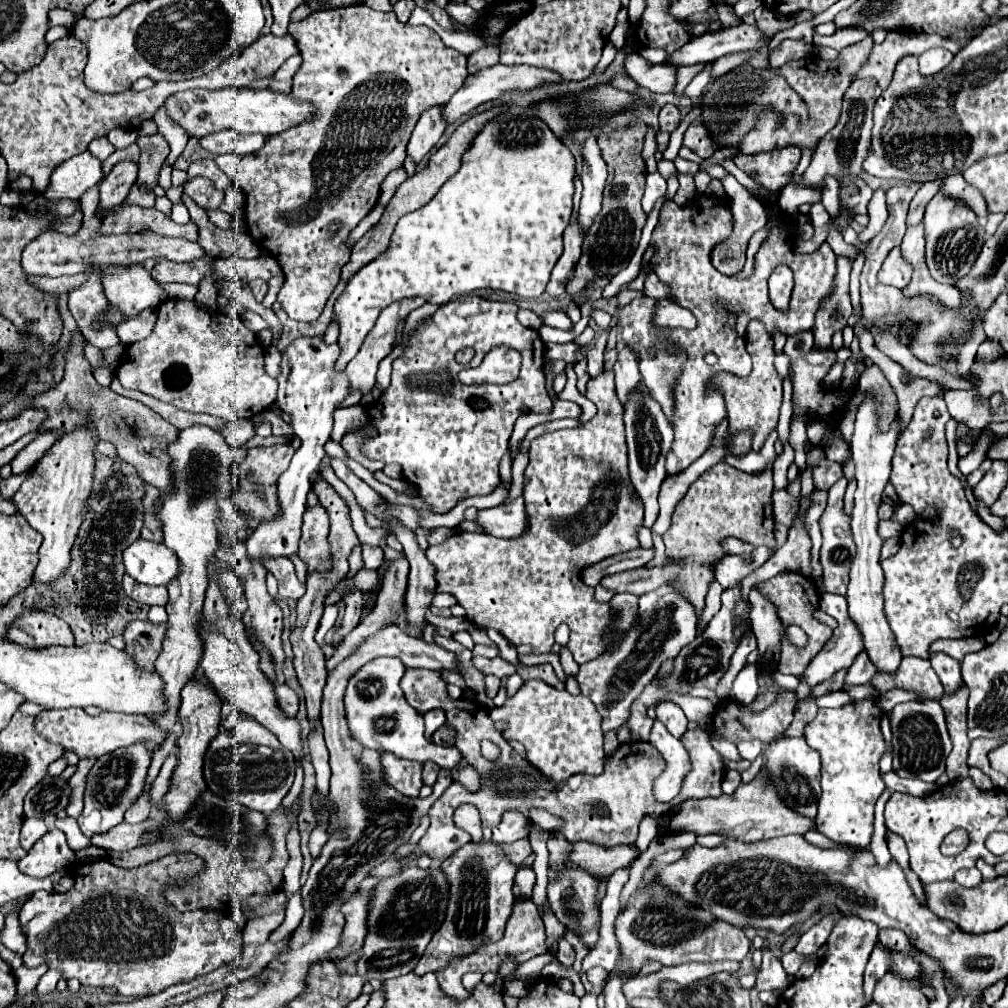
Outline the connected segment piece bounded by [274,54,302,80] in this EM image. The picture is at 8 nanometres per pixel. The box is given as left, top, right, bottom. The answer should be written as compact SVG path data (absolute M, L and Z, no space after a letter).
M300 54L290 56L290 58L280 66L280 70L274 74L274 80L292 80L292 76L298 72L300 64L302 64L302 56L300 56Z

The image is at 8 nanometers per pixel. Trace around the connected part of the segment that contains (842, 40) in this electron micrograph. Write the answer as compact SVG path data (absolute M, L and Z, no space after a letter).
M836 30L836 34L832 36L814 34L814 46L830 46L838 52L846 46L858 44L860 40L864 40L864 30Z

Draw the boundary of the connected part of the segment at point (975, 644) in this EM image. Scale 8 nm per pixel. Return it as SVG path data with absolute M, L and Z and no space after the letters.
M972 638L966 639L940 639L932 643L930 646L931 652L944 652L945 654L955 658L959 662L962 662L964 656L971 652L977 652L986 646L984 638Z

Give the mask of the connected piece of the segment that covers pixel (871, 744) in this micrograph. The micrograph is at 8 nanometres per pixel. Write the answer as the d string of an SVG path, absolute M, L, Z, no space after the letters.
M874 698L852 702L842 708L826 708L818 710L816 718L804 728L804 738L812 750L816 750L822 758L822 796L818 802L818 832L822 832L826 838L846 844L846 846L870 846L872 834L874 834L874 806L880 794L884 792L886 784L880 778L880 758L882 754L893 751L891 743L884 742L880 732L880 708L874 702Z

